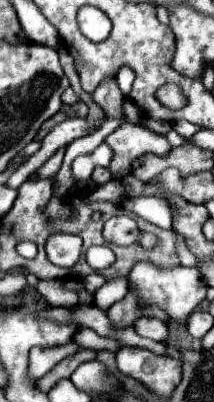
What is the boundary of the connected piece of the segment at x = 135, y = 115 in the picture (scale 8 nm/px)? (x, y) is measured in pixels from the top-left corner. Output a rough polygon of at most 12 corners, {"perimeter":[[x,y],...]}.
{"perimeter":[[130,99],[123,103],[127,121],[137,123],[141,110]]}

